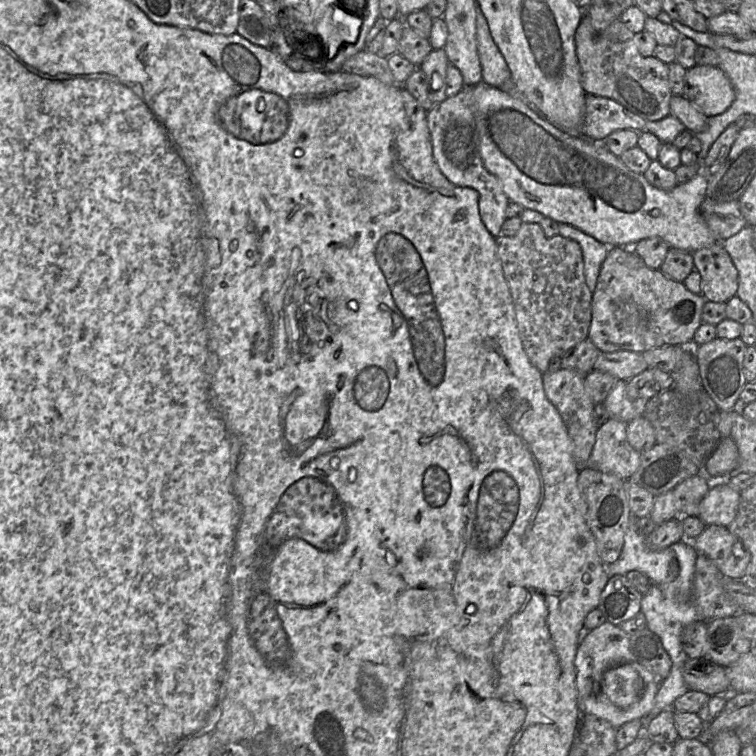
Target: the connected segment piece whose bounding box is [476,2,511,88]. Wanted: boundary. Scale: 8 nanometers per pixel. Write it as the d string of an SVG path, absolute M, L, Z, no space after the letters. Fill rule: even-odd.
M476 2L476 40L482 68L482 81L499 88L511 78L507 63L493 41L487 20Z

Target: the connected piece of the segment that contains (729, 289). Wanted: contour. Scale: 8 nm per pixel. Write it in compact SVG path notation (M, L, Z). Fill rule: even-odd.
M722 242L693 252L694 269L701 275L706 301L727 303L736 296L739 275Z

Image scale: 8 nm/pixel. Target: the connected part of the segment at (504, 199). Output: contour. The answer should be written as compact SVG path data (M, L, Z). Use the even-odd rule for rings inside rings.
M463 86L455 96L447 97L443 102L434 104L427 111L427 124L433 148L433 157L446 179L458 187L470 187L479 193L478 208L480 218L489 233L494 237L501 235L500 231L504 221L509 199L503 191L500 181L486 170L479 153L479 139L474 116L473 86Z

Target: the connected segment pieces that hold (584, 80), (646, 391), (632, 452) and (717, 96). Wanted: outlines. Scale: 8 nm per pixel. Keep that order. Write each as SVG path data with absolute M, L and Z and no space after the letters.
M584 15L575 31L576 55L581 70L581 85L586 94L612 99L646 121L670 115L673 96L667 65L655 56L644 57L635 43L635 34L619 19L605 30L596 31Z
M648 368L627 381L627 395L630 399L650 399L656 394L673 387L670 373Z
M609 418L598 428L588 467L629 480L639 468L640 463L641 454L630 445L627 438L627 423Z
M695 65L686 70L683 96L708 118L722 114L735 100L730 80L717 66Z

